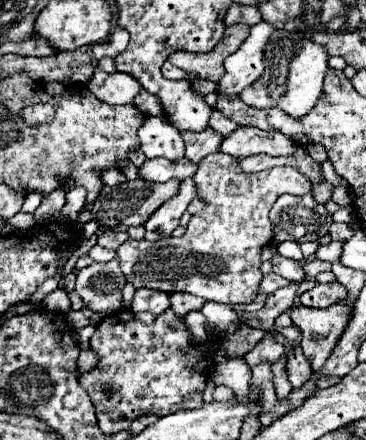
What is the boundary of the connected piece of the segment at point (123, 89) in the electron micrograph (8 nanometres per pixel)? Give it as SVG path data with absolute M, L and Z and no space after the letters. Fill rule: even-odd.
M95 71L93 79L87 83L88 89L107 105L125 105L133 103L135 95L141 91L141 85L127 73L105 73Z

